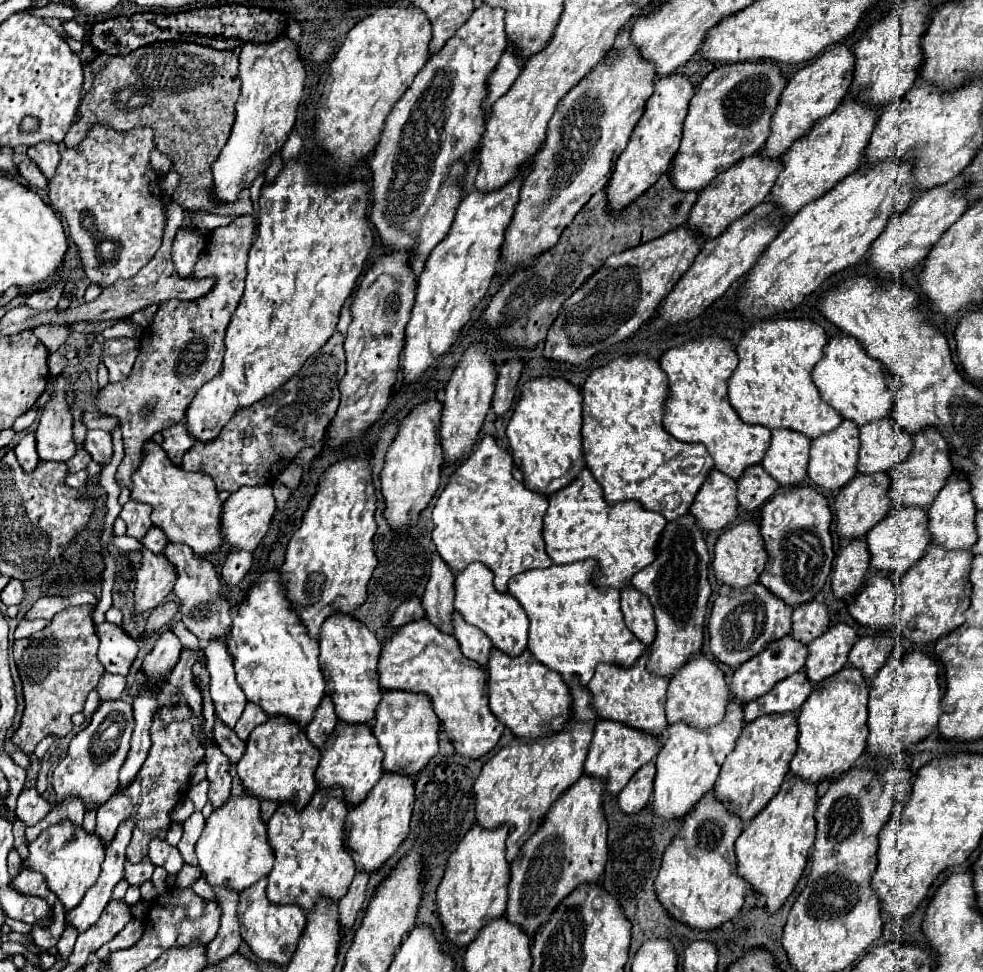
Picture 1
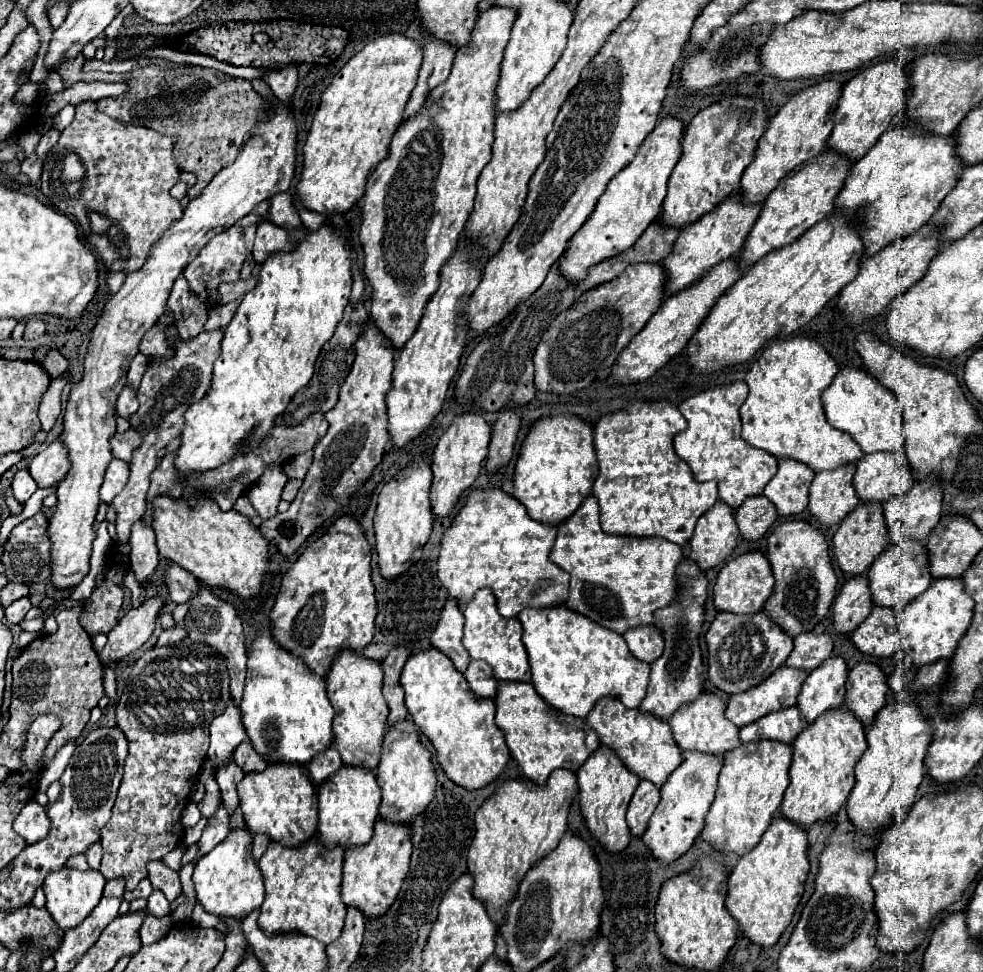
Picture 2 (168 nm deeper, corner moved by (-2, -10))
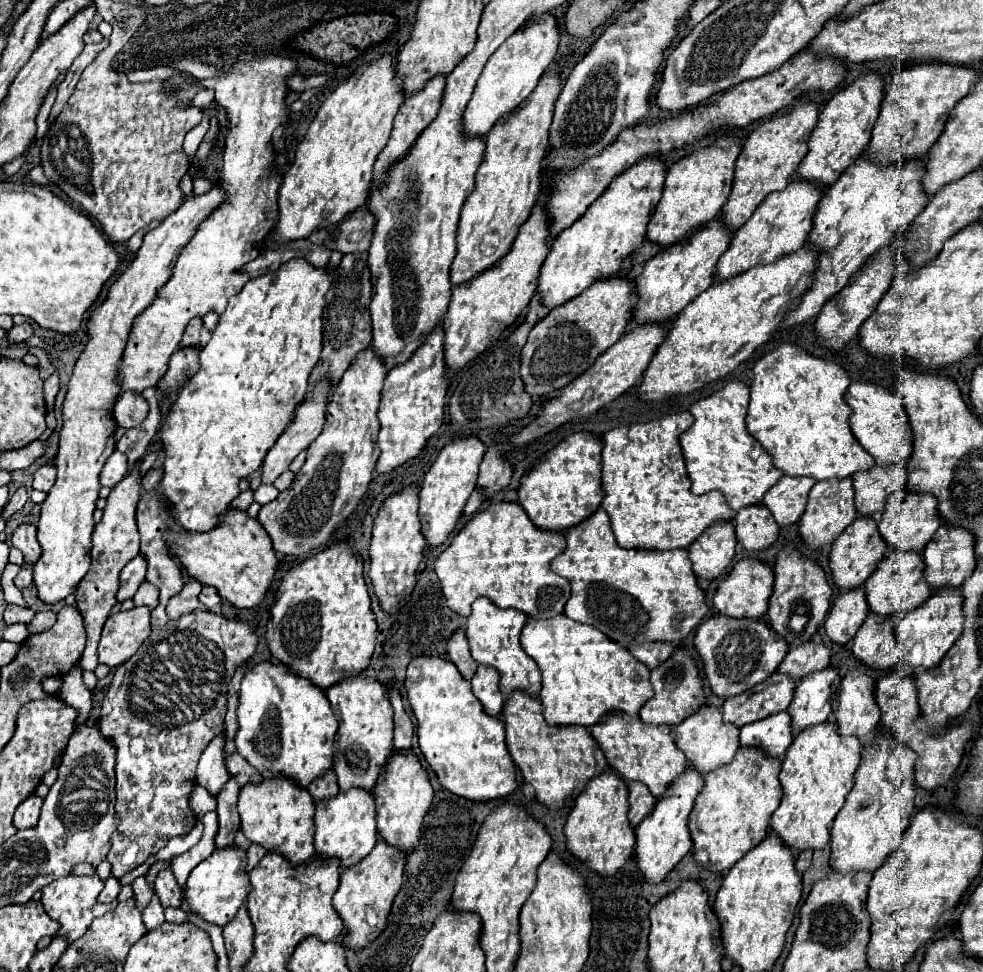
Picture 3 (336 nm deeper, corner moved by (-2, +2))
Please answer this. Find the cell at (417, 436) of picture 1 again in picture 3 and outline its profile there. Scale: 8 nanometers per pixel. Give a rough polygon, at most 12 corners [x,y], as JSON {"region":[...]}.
{"region":[[419,485],[381,503],[373,591],[395,613],[415,587],[425,537]]}

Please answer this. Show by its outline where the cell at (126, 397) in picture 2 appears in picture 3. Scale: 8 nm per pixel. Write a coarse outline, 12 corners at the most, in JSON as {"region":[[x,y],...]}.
{"region":[[125,391],[113,417],[125,429],[147,417],[149,405],[139,393]]}

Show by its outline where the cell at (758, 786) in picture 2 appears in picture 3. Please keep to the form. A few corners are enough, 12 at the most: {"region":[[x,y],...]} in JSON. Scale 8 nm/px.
{"region":[[739,747],[689,815],[695,861],[729,871],[769,831],[781,761]]}

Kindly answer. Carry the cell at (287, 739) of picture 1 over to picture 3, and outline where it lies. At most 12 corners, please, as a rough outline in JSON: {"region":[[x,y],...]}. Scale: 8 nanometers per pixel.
{"region":[[291,777],[239,793],[249,841],[293,865],[315,855],[315,801]]}

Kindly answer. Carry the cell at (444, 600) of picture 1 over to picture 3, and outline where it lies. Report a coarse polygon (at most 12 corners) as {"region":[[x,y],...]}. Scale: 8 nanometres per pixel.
{"region":[[463,629],[447,641],[447,659],[471,679],[477,661],[471,657]]}

